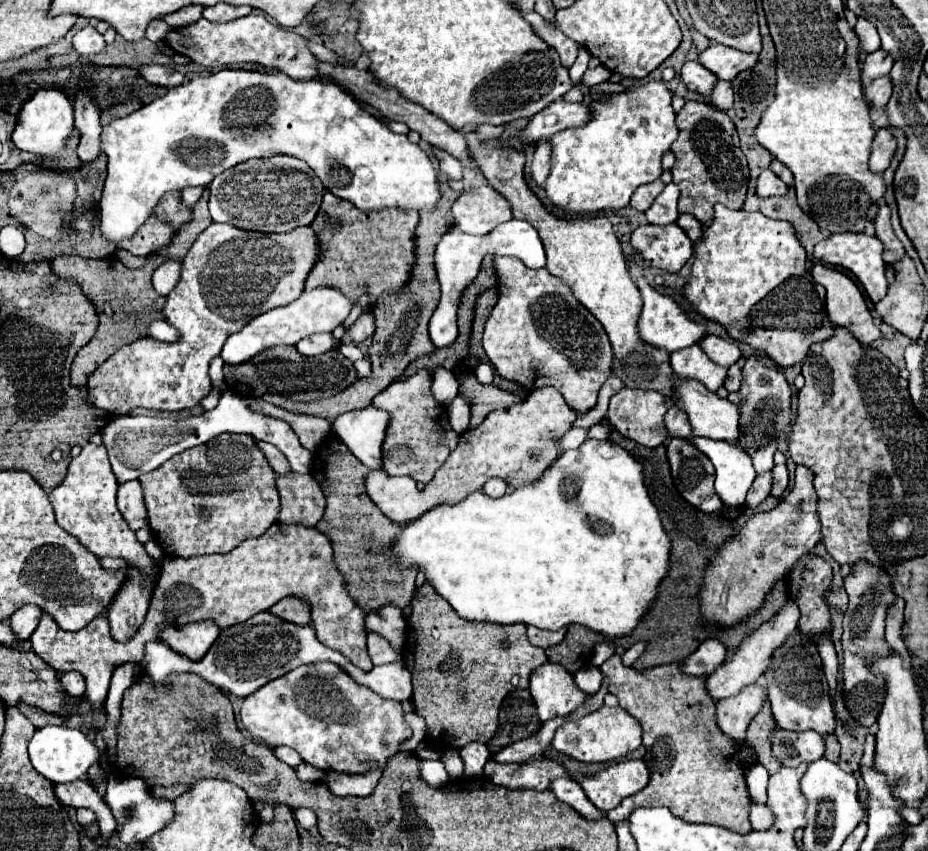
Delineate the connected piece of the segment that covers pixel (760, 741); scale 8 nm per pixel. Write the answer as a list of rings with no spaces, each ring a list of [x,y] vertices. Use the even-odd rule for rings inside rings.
[[[768,699],[764,701],[764,707],[760,709],[760,713],[752,719],[748,733],[746,733],[746,741],[752,743],[758,761],[768,769],[768,773],[776,773],[782,765],[778,763],[778,759],[774,759],[772,755],[772,743],[770,743],[770,735],[776,731],[776,721],[774,715],[770,711],[770,703]]]

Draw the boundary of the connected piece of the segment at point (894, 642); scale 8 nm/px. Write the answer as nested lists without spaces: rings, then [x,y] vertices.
[[[896,597],[896,603],[890,605],[890,609],[886,611],[886,641],[888,645],[902,655],[904,665],[910,667],[910,651],[906,649],[900,633],[902,633],[902,625],[904,625],[904,599]]]

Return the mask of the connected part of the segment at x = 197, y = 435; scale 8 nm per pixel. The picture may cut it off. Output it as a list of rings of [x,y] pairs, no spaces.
[[[224,391],[218,407],[212,411],[206,411],[198,417],[158,419],[158,417],[120,415],[120,417],[111,417],[100,435],[104,447],[108,449],[110,463],[112,463],[112,469],[114,469],[118,483],[126,483],[126,481],[138,479],[144,473],[158,469],[170,457],[186,451],[190,447],[202,445],[222,433],[246,433],[258,441],[272,443],[286,455],[286,459],[290,461],[290,465],[296,473],[310,473],[312,453],[300,445],[292,427],[282,419],[252,411],[248,405],[248,399],[242,395],[236,395],[232,391]]]

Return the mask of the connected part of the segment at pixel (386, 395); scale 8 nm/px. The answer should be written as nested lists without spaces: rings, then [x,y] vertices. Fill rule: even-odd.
[[[416,371],[408,379],[394,381],[390,387],[386,387],[386,391],[374,397],[372,405],[386,409],[392,415],[382,451],[384,471],[388,475],[408,475],[414,481],[428,483],[454,451],[460,437],[448,423],[446,407],[440,405],[432,395],[432,373]]]

